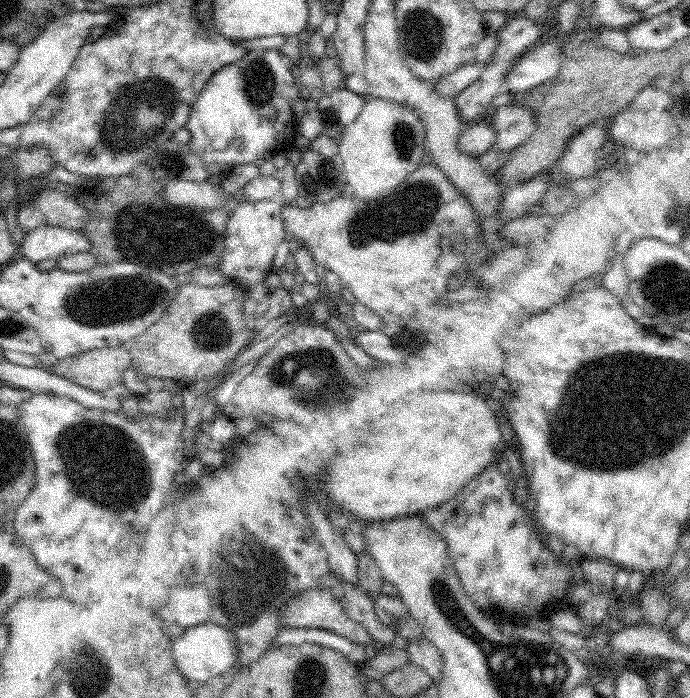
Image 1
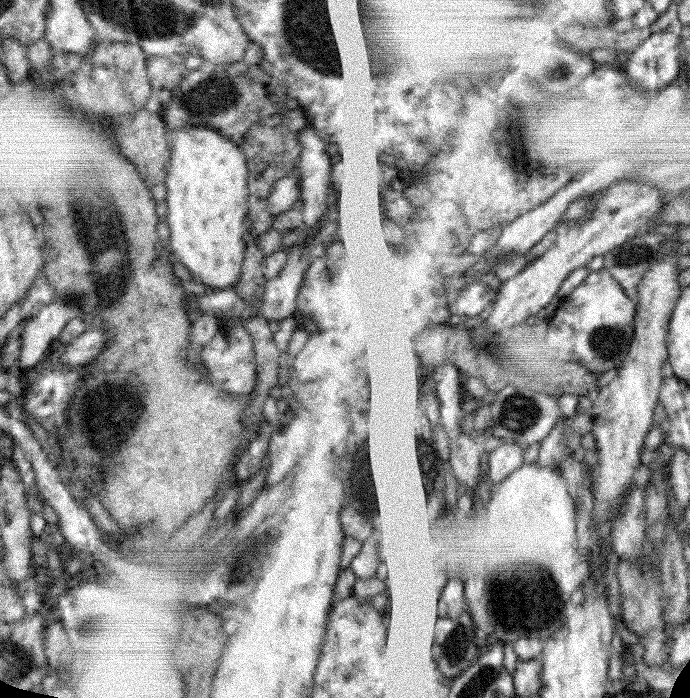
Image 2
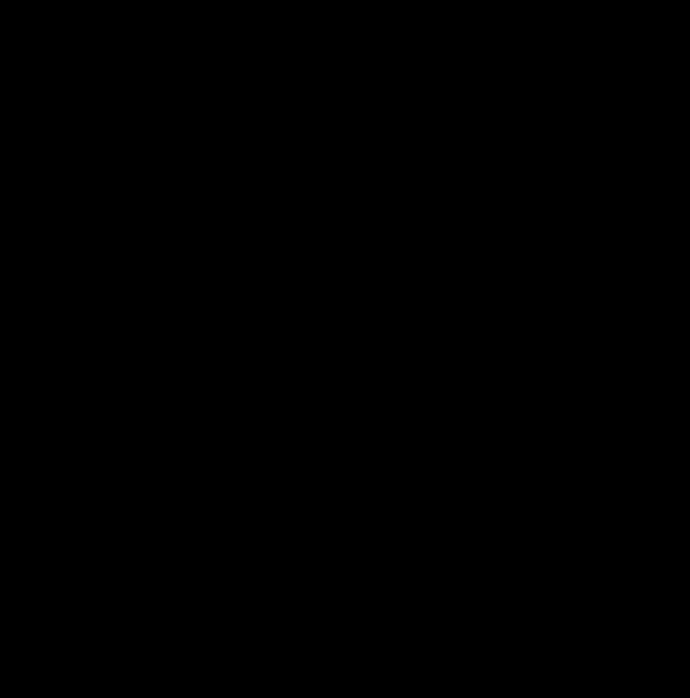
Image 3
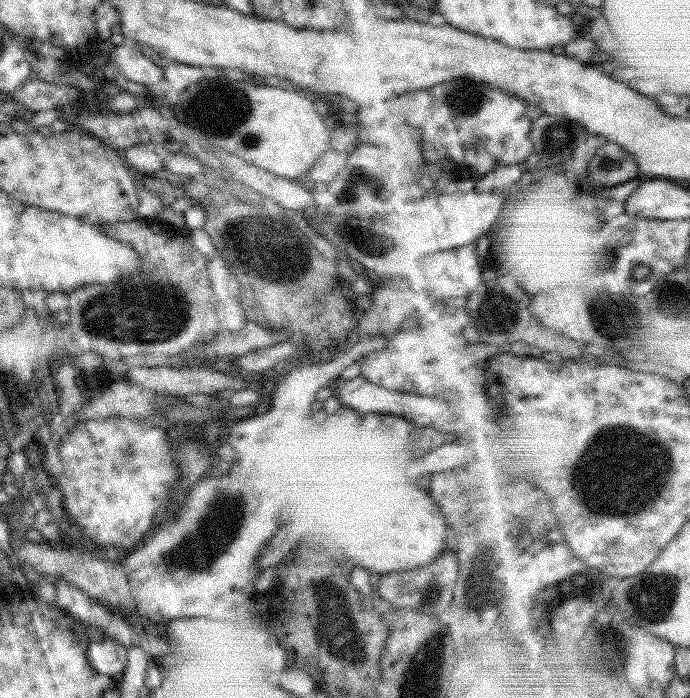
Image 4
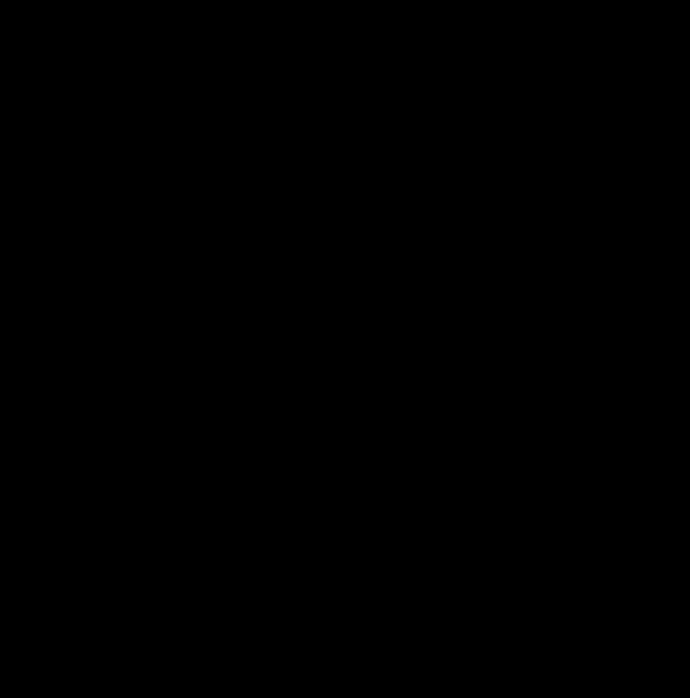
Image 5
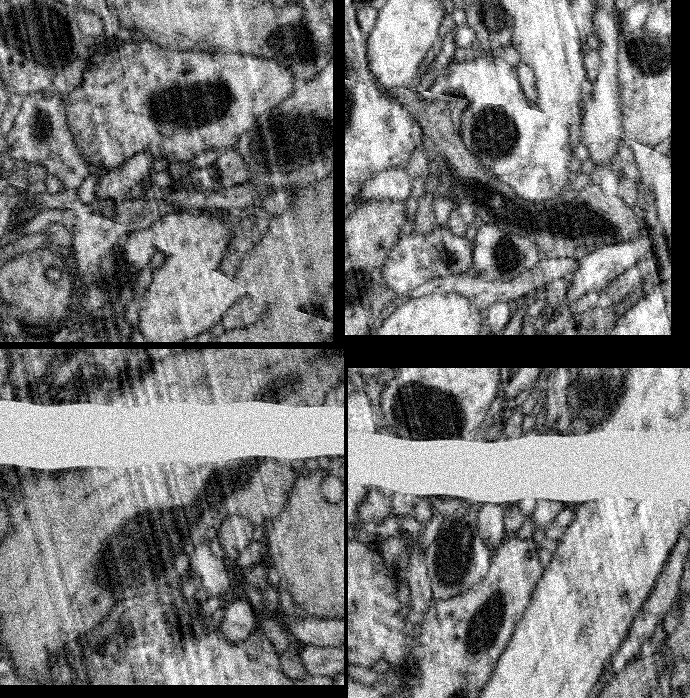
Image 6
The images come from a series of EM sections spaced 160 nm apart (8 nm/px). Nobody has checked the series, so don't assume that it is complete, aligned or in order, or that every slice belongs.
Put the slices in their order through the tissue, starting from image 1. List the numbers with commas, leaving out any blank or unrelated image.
1, 4, 2, 6

